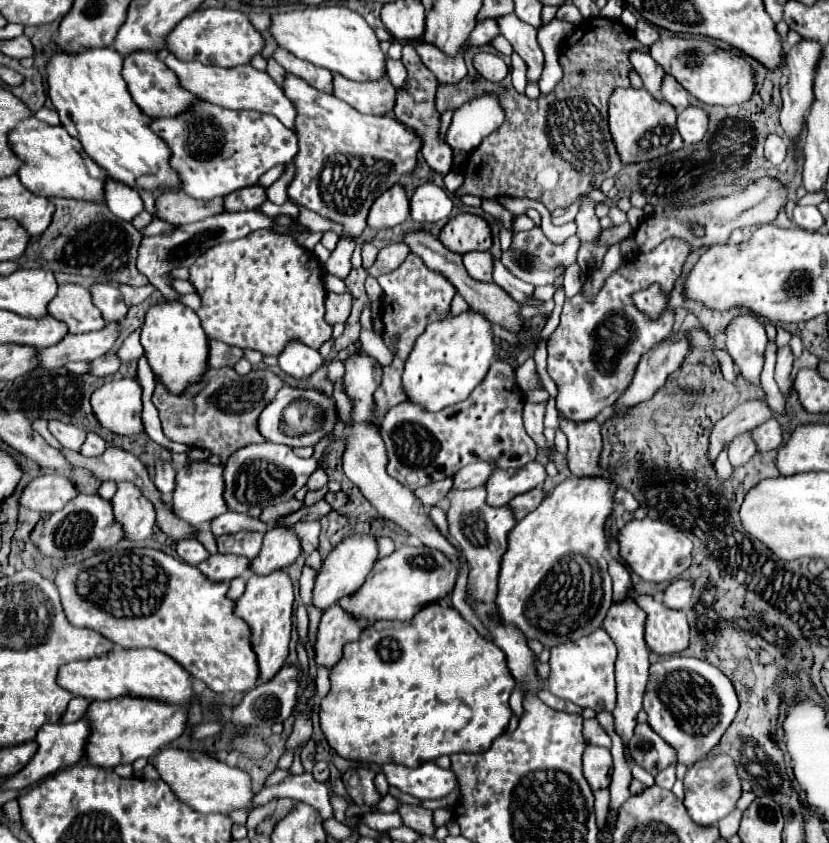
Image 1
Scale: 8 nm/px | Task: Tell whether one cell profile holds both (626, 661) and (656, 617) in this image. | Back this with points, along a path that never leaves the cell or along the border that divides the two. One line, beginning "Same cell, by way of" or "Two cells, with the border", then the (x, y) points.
Two cells, with the border (632, 597), (634, 603), (639, 608), (641, 608), (642, 611), (645, 611), (646, 614), (644, 639), (647, 643), (647, 646), (649, 647), (650, 652)

